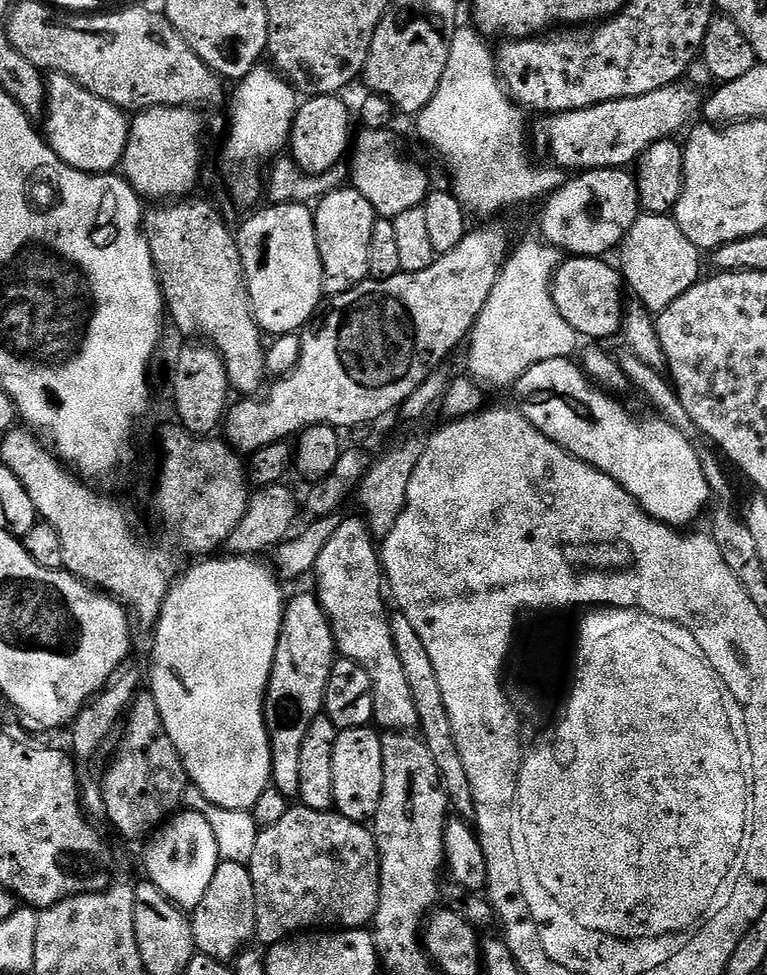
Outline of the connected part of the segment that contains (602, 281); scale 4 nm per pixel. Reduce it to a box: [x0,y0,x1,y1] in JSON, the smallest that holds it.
[554,256,626,342]

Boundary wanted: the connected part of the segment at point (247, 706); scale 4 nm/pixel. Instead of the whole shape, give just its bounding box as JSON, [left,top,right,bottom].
[150,554,286,811]

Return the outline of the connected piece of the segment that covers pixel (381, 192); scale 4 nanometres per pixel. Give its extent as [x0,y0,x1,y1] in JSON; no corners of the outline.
[350,127,430,218]

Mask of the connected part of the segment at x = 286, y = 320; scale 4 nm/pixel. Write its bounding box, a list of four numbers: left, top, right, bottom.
[236,203,326,336]

